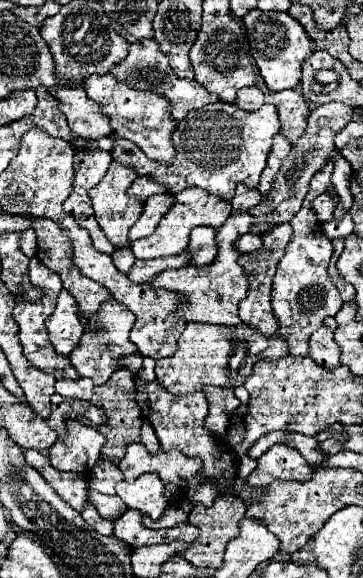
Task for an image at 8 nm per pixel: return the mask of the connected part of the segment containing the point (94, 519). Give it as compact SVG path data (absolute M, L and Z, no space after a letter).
M91 503L85 505L85 509L83 509L81 515L83 515L83 519L85 519L95 531L99 531L99 533L103 533L103 535L111 535L111 533L113 533L113 523L107 521L107 519L103 519L103 517L95 511L95 507L93 507Z

